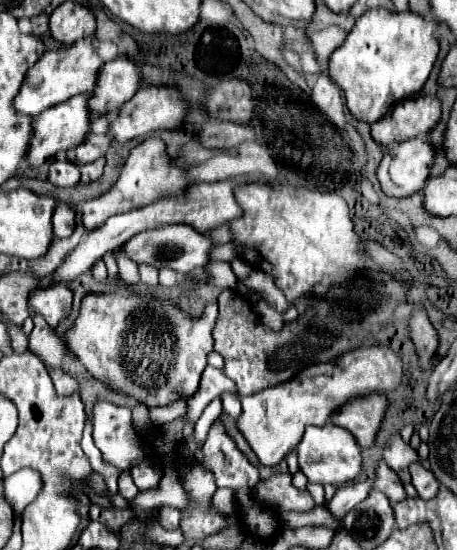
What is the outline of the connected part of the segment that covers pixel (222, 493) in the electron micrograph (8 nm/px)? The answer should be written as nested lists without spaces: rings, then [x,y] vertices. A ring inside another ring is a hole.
[[[218,489],[212,503],[214,503],[214,507],[216,507],[220,513],[226,513],[226,515],[234,513],[234,509],[236,509],[234,491],[230,491],[230,489]]]

